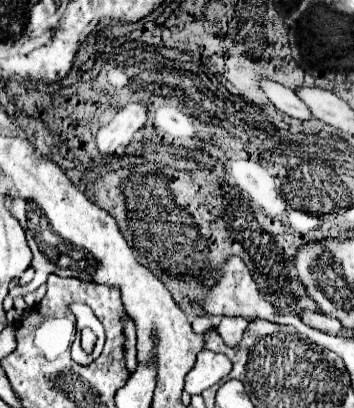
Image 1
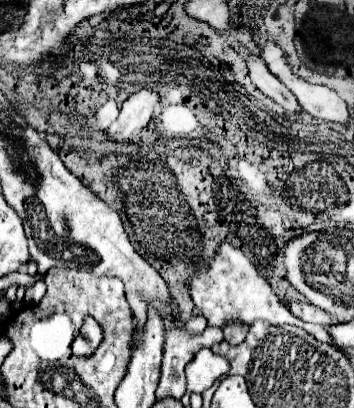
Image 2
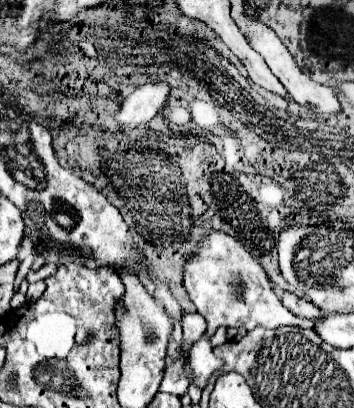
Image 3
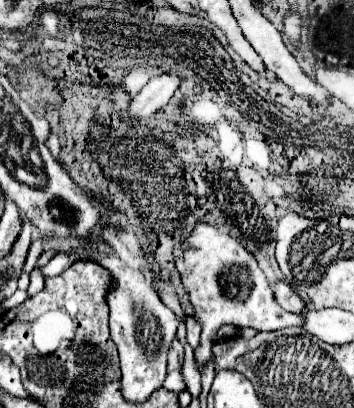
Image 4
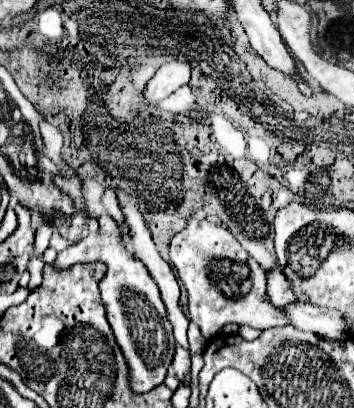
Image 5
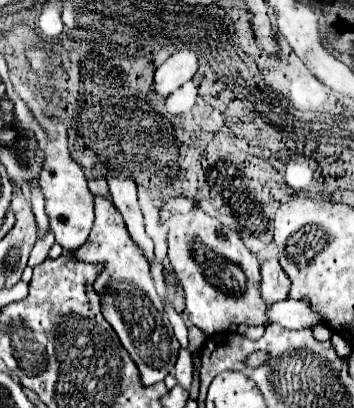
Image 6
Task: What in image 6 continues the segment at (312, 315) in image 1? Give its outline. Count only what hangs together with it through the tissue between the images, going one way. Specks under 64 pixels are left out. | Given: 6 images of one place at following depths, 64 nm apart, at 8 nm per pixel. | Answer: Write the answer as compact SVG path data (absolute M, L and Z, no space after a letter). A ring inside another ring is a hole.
M268 258L260 264L260 294L266 304L274 304L278 300L286 300L288 290L290 290L290 280L286 272L280 268L278 258Z

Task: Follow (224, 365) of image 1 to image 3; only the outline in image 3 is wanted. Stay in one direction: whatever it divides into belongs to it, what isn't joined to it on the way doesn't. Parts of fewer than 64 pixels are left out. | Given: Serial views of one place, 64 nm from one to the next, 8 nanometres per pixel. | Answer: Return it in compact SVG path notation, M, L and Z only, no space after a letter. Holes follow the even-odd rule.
M212 230L206 236L202 236L198 252L194 252L192 258L188 258L188 262L184 264L184 288L190 300L194 302L198 314L208 322L208 328L202 334L202 338L190 348L190 368L194 372L194 382L200 388L204 388L208 376L222 366L222 362L214 358L210 344L210 338L218 326L246 326L246 330L252 330L256 326L270 330L280 326L314 326L312 320L304 320L288 312L280 304L258 260L236 238L218 230Z

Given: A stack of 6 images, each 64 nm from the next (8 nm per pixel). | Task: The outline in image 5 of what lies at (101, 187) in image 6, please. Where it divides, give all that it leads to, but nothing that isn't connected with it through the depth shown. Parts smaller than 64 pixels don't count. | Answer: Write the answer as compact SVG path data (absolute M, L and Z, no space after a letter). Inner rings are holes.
M107 189L101 198L101 203L107 213L118 222L120 231L122 232L122 238L124 238L125 242L128 242L129 229L125 224L125 218L118 204L115 192Z

